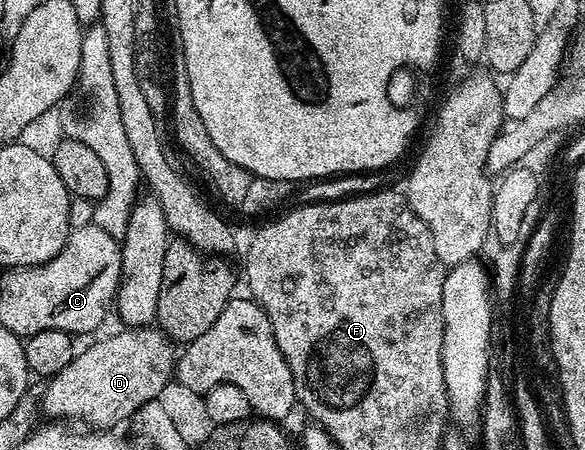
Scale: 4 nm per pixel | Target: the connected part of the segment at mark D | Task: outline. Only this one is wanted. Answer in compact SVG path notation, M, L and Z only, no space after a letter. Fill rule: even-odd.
M151 326L149 328L123 327L122 332L115 336L106 336L95 344L90 344L86 349L79 351L60 370L60 374L49 377L46 393L40 396L40 408L58 422L74 422L70 420L83 420L83 425L94 430L114 430L133 418L145 404L153 404L158 396L166 388L166 383L172 380L176 372L176 348L169 336L162 333L161 328Z

